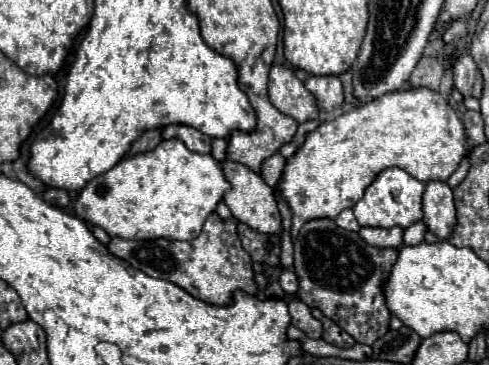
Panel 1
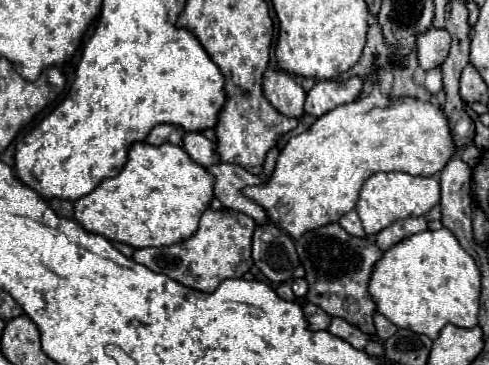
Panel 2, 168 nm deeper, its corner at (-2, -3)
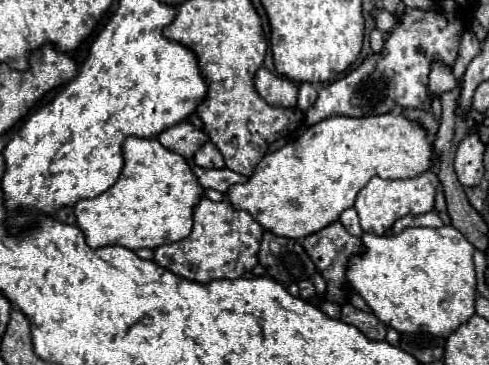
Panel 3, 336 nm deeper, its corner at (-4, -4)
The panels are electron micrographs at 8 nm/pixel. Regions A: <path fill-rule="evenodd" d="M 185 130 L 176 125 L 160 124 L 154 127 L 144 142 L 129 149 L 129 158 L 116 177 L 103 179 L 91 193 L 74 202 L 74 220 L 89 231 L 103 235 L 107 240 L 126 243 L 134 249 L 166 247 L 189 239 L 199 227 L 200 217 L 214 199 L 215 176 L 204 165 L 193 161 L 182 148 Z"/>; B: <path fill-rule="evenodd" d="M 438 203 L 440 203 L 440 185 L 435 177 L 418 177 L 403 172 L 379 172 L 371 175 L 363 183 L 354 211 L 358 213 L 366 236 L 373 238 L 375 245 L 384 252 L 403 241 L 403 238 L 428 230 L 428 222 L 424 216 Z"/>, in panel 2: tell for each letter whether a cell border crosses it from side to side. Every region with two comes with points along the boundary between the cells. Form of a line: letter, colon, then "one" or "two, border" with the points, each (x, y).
A: two, border (143, 142), (156, 145), (171, 142), (181, 146)
B: two, border (423, 216), (408, 216), (395, 220), (372, 237)

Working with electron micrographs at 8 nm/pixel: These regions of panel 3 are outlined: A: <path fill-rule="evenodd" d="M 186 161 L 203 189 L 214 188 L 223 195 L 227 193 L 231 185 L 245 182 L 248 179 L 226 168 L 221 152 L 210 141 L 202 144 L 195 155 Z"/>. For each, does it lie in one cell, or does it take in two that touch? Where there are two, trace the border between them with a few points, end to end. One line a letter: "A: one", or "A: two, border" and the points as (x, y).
A: two, border (192, 157), (202, 167), (225, 167)

